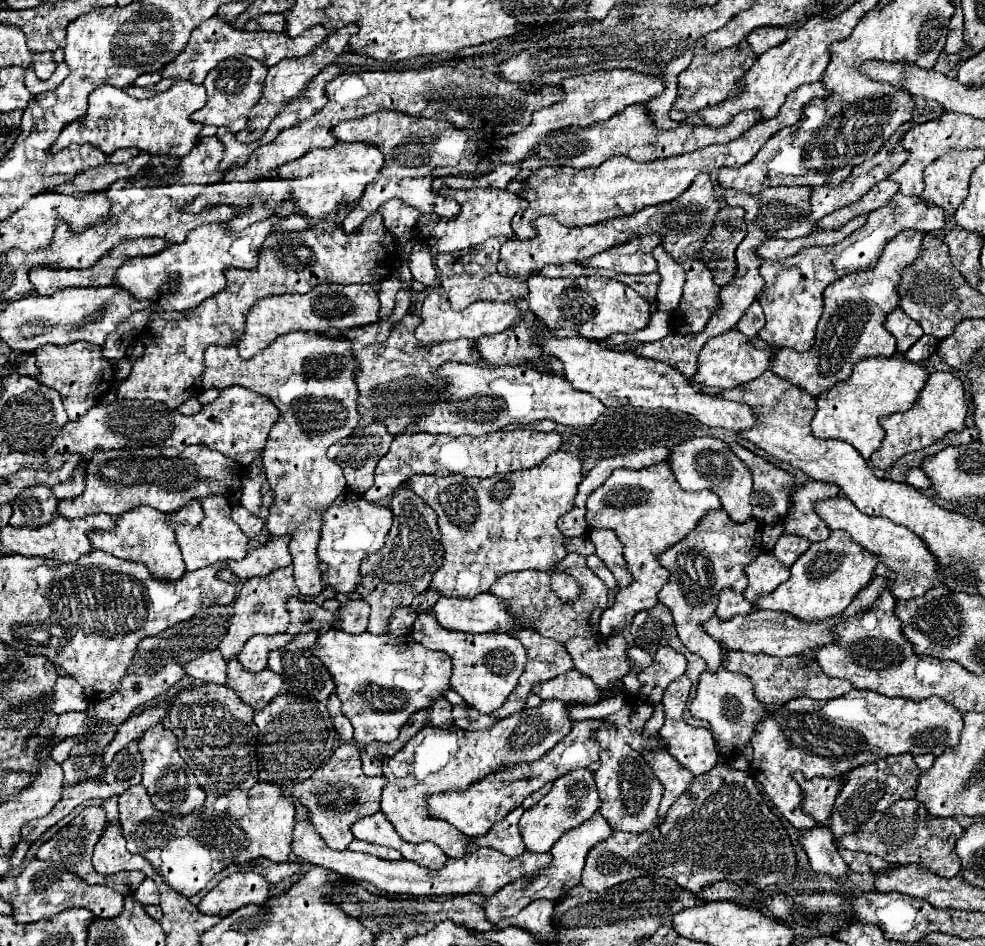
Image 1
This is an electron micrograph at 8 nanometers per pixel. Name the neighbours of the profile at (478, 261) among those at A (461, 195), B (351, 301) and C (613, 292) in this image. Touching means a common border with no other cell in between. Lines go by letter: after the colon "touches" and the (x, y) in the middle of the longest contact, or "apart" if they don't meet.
A: touches (476, 244)
B: apart
C: touches (528, 288)

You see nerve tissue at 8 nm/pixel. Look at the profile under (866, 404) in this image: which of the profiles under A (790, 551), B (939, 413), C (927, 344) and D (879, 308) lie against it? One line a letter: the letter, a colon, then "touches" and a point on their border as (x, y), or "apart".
A: apart
B: touches (895, 413)
C: touches (911, 361)
D: touches (852, 370)

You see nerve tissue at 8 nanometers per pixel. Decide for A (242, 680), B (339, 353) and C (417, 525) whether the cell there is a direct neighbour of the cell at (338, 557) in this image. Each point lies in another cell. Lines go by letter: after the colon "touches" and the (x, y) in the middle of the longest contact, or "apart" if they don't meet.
A: apart
B: touches (320, 523)
C: touches (378, 550)

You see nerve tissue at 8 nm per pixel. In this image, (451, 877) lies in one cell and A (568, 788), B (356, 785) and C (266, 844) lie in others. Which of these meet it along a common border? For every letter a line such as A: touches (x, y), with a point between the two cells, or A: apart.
A: touches (537, 852)
B: touches (322, 838)
C: touches (292, 839)

